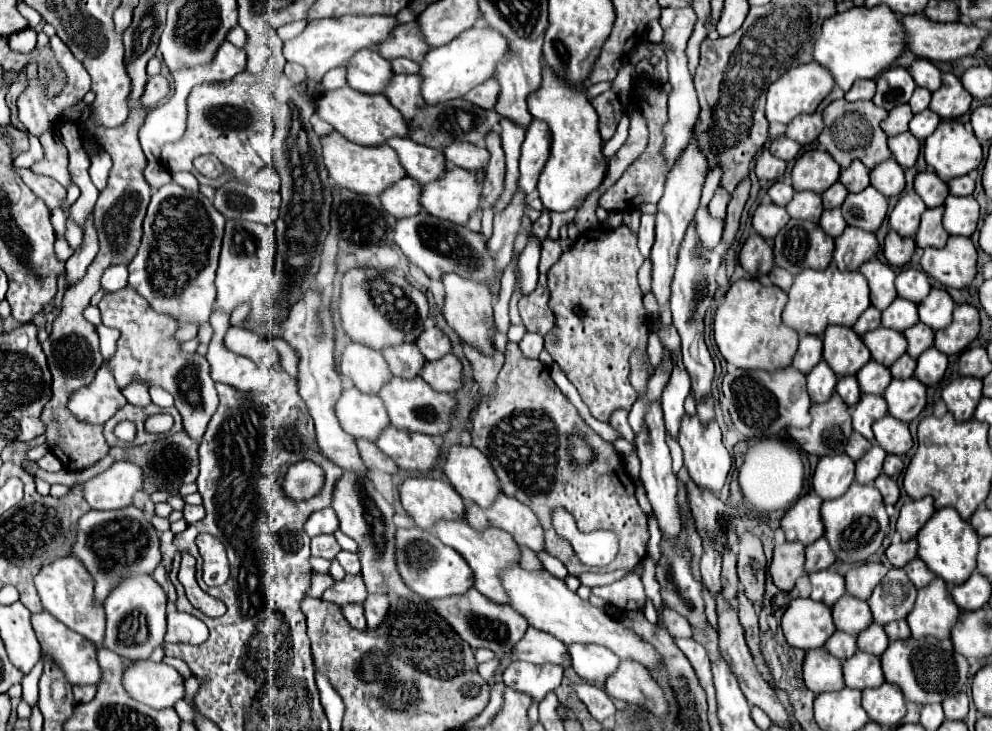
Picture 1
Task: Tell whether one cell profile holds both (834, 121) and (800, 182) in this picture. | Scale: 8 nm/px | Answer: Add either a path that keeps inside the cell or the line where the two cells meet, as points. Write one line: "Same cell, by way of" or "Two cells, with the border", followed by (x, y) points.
Two cells, with the border (818, 147), (827, 151), (839, 163), (842, 170)

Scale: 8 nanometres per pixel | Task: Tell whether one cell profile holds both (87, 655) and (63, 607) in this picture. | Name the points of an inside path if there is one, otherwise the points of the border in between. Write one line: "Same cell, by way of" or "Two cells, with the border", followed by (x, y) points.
Two cells, with the border (42, 610), (48, 611), (58, 622), (64, 623), (70, 630), (76, 631), (77, 633), (84, 635), (90, 642), (92, 642), (92, 644), (98, 647)

